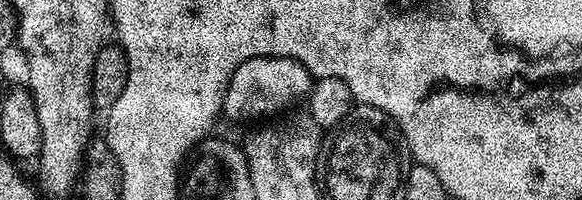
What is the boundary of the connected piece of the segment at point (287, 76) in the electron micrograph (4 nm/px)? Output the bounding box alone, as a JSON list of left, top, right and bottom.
[223,57,313,121]

